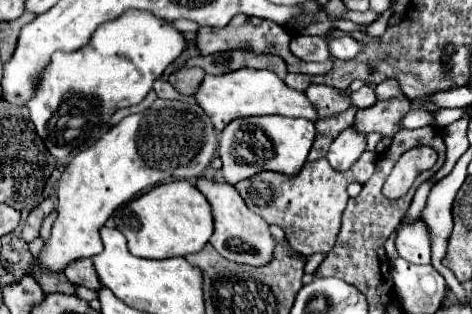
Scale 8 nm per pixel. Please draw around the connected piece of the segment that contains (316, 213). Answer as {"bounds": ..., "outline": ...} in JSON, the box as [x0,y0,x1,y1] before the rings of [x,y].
{"bounds":[235,151,375,257],"outline":[[[365,151],[347,171],[335,171],[323,157],[317,161],[307,161],[301,173],[293,177],[275,171],[261,171],[251,179],[239,181],[235,189],[253,213],[261,215],[271,225],[279,225],[285,231],[289,245],[297,253],[311,257],[313,253],[329,253],[333,249],[341,225],[341,213],[349,201],[347,185],[353,181],[367,182],[375,171],[375,159],[375,153]]]}

